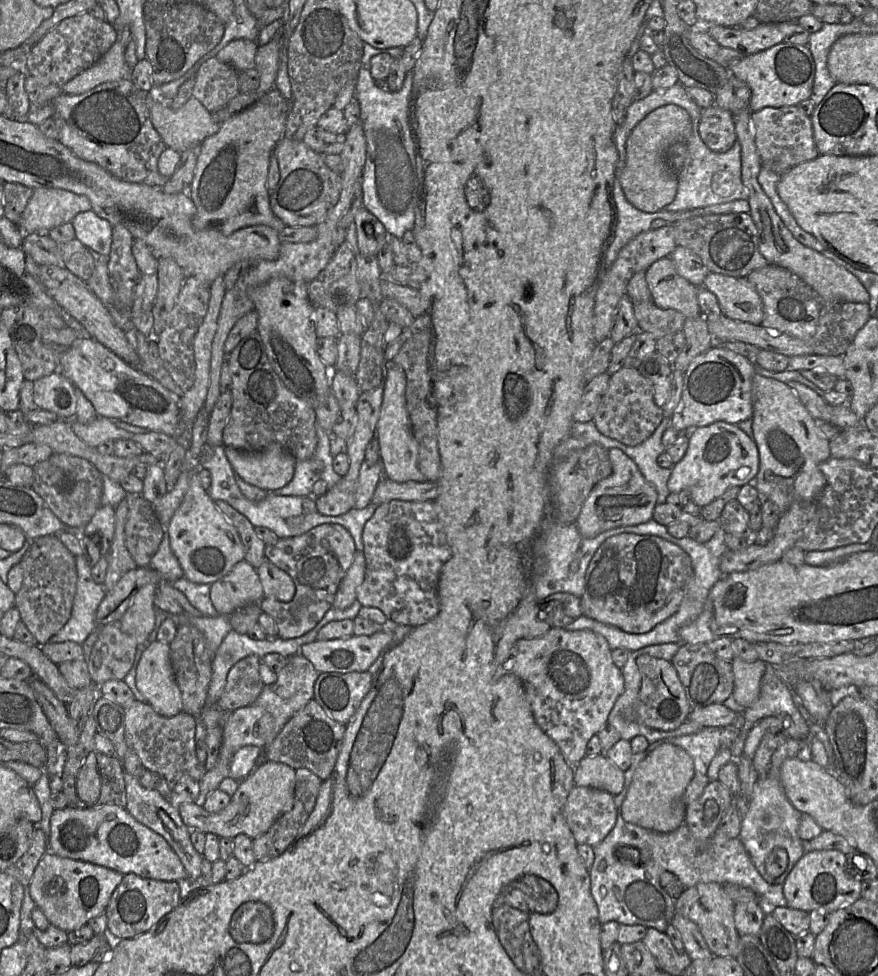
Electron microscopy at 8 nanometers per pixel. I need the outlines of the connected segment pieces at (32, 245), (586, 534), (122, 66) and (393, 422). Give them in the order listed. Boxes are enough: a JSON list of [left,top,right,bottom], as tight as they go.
[[21,233,63,267],[575,448,658,538],[62,40,131,94],[376,361,426,482]]

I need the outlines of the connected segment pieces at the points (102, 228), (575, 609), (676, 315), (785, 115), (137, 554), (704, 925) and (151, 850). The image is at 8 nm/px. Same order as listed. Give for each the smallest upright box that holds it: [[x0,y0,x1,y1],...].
[[72,210,112,255],[540,592,582,628],[634,302,686,339],[751,106,820,175],[125,494,163,567],[676,883,739,957],[47,804,188,883]]

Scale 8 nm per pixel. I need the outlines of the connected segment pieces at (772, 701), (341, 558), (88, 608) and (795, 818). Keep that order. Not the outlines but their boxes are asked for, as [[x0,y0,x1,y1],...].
[[731,664,799,761],[259,523,355,638],[50,555,106,644],[739,739,806,882]]

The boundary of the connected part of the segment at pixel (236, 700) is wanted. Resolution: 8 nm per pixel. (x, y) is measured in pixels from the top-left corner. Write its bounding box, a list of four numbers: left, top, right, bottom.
[218,655,263,711]

